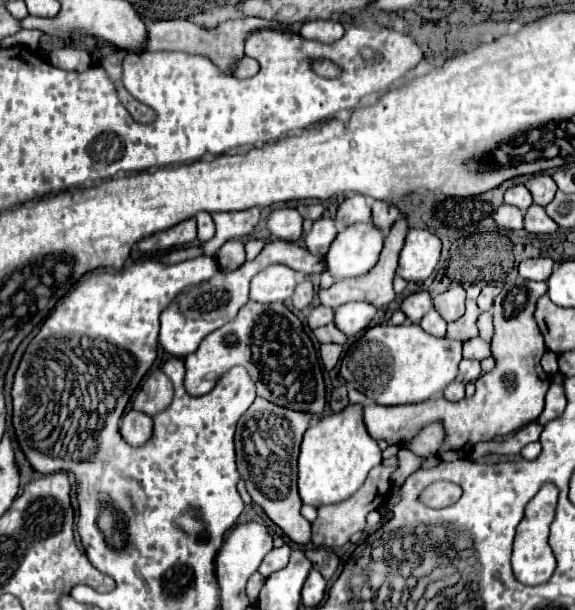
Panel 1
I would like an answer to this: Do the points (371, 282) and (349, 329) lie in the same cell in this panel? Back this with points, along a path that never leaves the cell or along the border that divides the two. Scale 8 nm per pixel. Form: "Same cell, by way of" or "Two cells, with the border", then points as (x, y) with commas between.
Two cells, with the border (335, 310), (352, 301), (365, 301), (381, 310)

